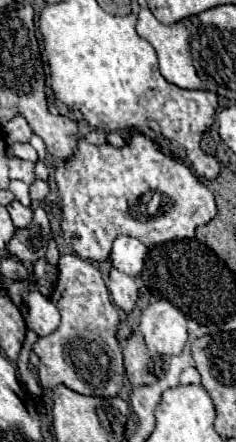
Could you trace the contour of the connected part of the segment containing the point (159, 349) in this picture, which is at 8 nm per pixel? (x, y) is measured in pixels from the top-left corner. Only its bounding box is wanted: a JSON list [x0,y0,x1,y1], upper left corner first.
[139,299,187,355]

